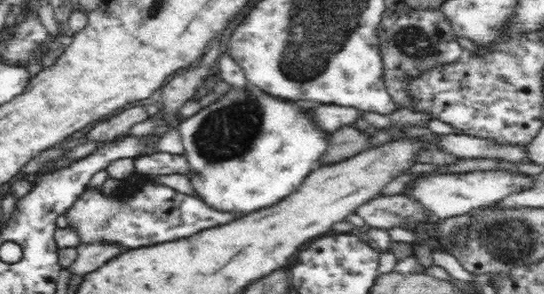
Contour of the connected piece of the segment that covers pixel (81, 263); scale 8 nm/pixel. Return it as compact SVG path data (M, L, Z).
M94 242L77 245L77 258L69 266L71 275L84 276L91 271L96 271L116 255L128 251L128 247L120 246L112 242Z

